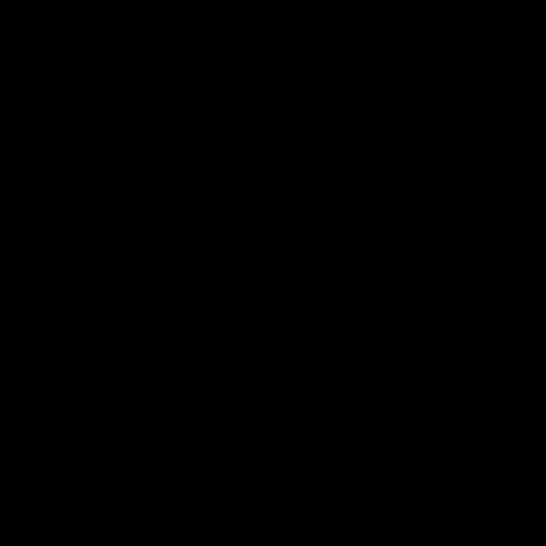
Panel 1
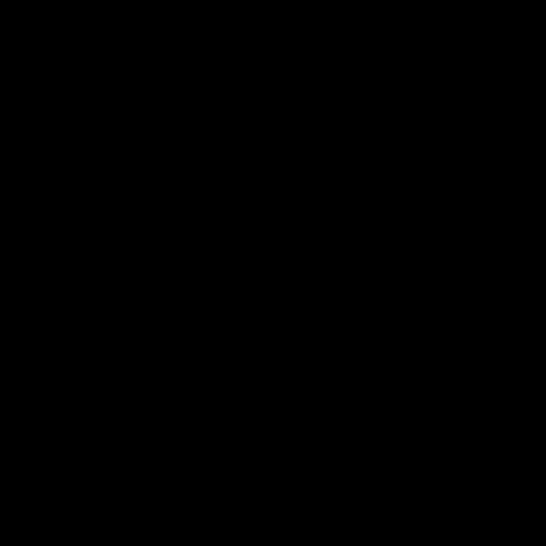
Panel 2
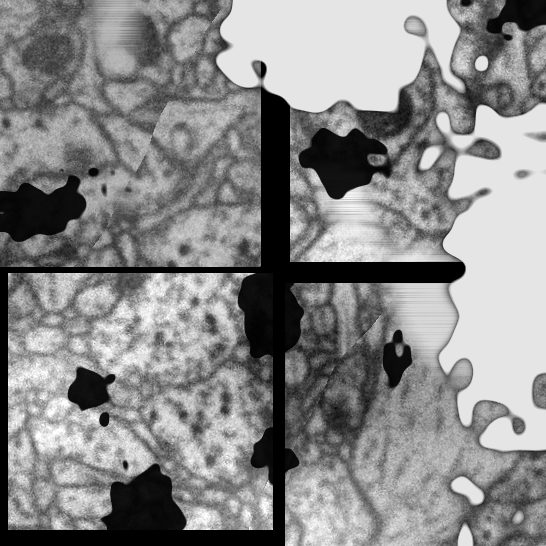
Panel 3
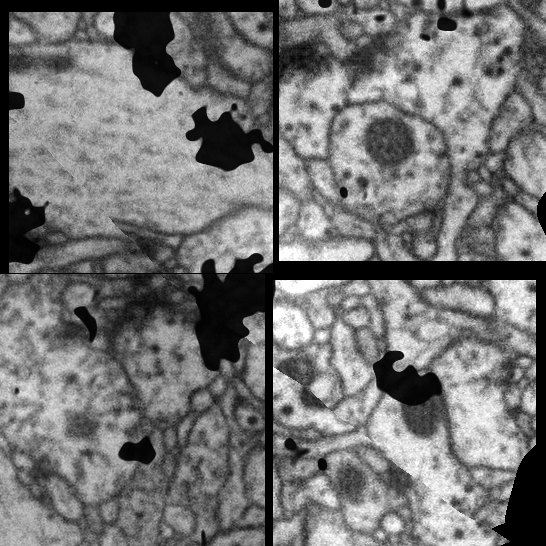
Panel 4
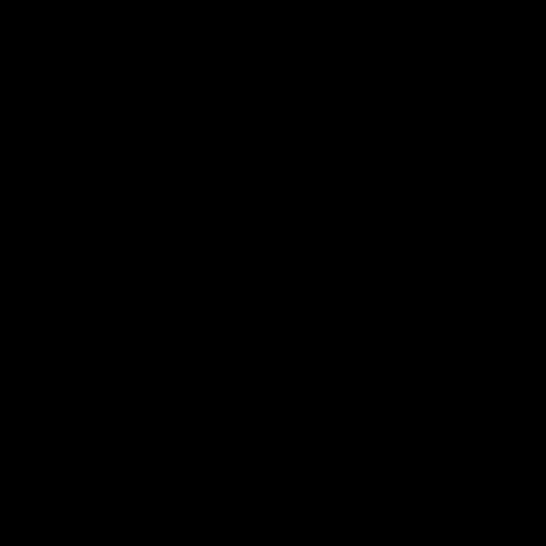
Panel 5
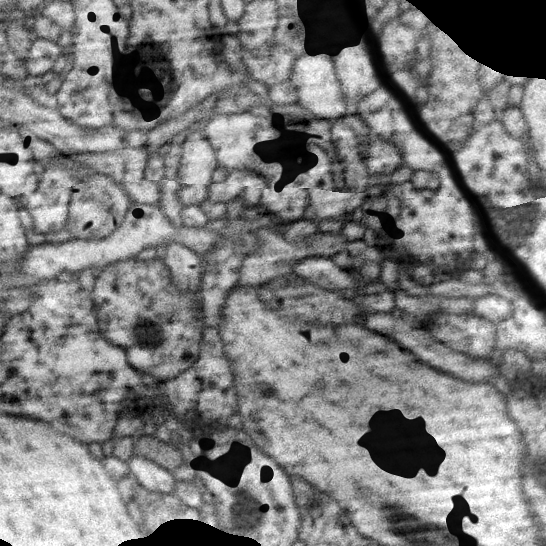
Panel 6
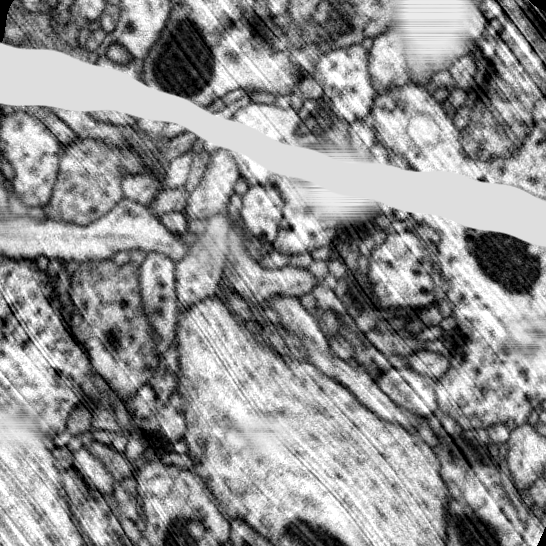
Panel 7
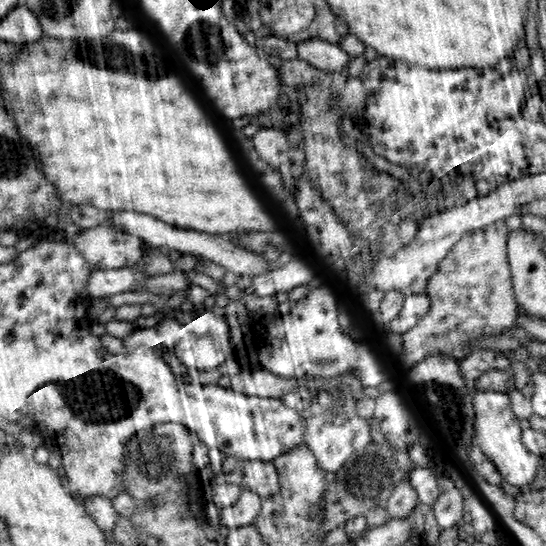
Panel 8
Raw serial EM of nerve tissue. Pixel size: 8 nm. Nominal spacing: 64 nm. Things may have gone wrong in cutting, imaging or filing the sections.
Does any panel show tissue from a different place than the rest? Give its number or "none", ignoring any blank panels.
none

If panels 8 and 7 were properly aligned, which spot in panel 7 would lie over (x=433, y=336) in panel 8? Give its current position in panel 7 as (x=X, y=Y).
(x=138, y=158)

